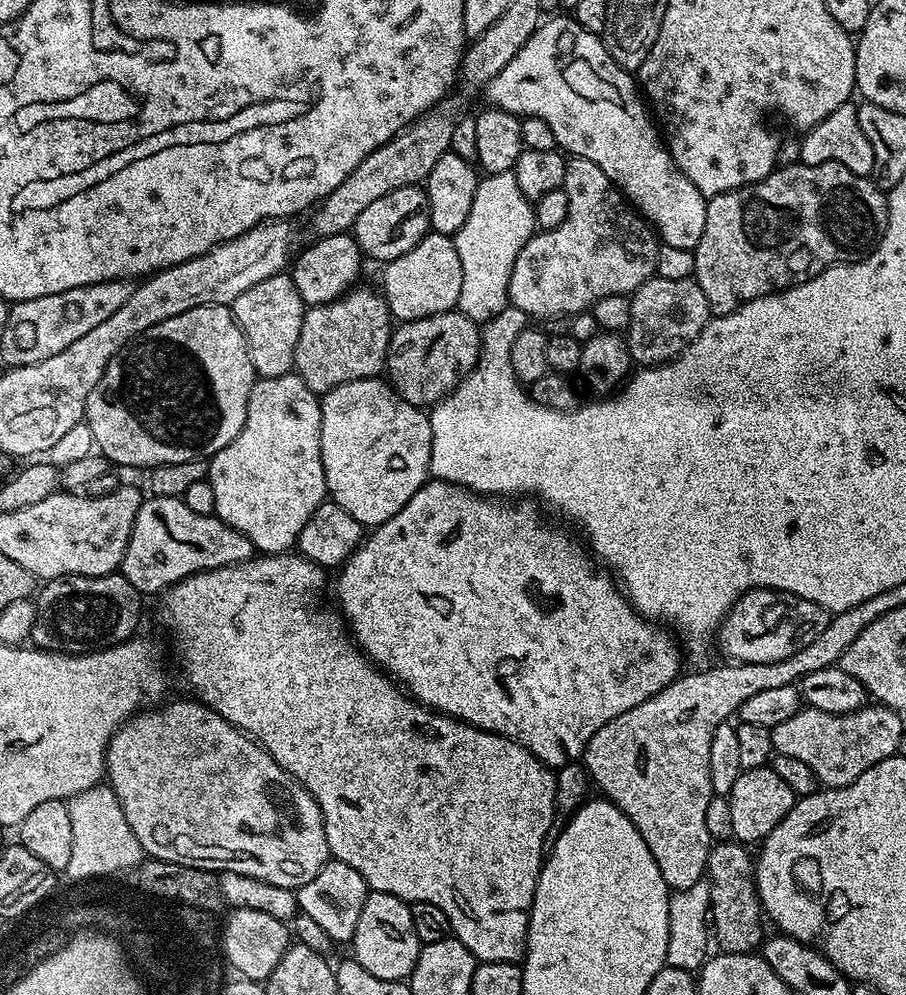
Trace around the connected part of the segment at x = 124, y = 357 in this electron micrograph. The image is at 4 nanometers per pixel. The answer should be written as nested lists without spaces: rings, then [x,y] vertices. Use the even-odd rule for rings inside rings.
[[[223,304],[198,306],[194,310],[186,310],[186,314],[178,314],[178,318],[166,318],[166,322],[158,322],[158,326],[146,330],[142,335],[137,336],[127,348],[122,349],[104,367],[104,373],[98,386],[94,386],[94,390],[90,390],[90,398],[84,407],[84,420],[90,426],[92,443],[98,449],[99,455],[106,457],[113,465],[125,464],[128,468],[151,470],[157,468],[159,464],[204,460],[210,458],[218,450],[230,446],[230,442],[234,442],[234,438],[238,438],[238,434],[246,422],[250,394],[257,379],[254,366],[250,362],[248,343],[240,327],[236,325],[236,319],[232,317],[231,307]]]

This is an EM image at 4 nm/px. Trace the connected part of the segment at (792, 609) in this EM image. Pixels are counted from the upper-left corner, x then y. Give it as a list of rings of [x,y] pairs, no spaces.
[[[754,588],[740,598],[740,601],[728,611],[724,621],[718,629],[718,644],[725,652],[727,659],[742,664],[765,664],[766,662],[778,662],[782,658],[790,658],[790,654],[798,654],[802,646],[814,642],[818,634],[828,625],[830,616],[823,608],[806,598],[798,598],[789,592],[776,592],[773,588]]]

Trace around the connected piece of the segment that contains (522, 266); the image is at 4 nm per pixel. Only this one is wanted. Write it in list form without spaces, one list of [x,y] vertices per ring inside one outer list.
[[[573,156],[566,163],[564,175],[566,198],[570,198],[570,211],[562,226],[554,230],[537,231],[528,239],[526,246],[514,262],[514,270],[508,283],[508,298],[511,307],[522,310],[525,317],[553,316],[571,317],[578,312],[587,312],[598,298],[610,294],[628,296],[656,275],[656,250],[658,237],[647,220],[624,198],[624,193],[594,162],[581,156]]]

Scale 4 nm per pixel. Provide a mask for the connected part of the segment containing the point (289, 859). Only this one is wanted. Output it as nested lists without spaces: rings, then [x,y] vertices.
[[[195,698],[187,699],[137,712],[112,735],[108,743],[108,753],[104,759],[106,780],[122,806],[122,814],[126,814],[126,822],[130,822],[130,830],[134,830],[134,838],[138,838],[141,853],[147,854],[154,860],[178,863],[188,868],[200,868],[202,871],[213,874],[233,872],[243,876],[253,876],[262,882],[270,882],[274,886],[293,890],[301,888],[303,884],[310,882],[310,878],[314,878],[314,874],[318,874],[318,870],[322,870],[322,866],[330,858],[324,819],[318,802],[291,774],[282,770],[282,766],[278,766],[274,758],[270,758],[270,754],[261,744],[257,744],[255,740],[245,736],[240,729],[226,722],[226,718],[222,718],[213,708],[206,707]]]

